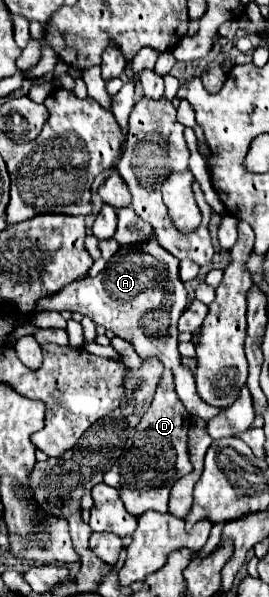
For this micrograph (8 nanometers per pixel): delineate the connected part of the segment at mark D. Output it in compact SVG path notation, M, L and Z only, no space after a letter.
M165 370L155 398L149 406L149 410L143 414L141 422L129 430L129 440L125 444L123 458L105 474L103 482L109 486L115 486L119 490L119 496L133 516L139 516L147 510L155 512L167 512L169 502L169 490L181 476L187 476L193 466L189 462L187 452L187 430L191 426L191 416L187 410L183 410L183 404L179 402L173 386L171 372Z

